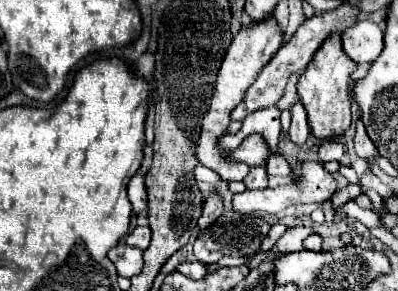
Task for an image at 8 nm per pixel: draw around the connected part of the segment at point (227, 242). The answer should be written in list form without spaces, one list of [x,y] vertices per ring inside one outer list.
[[[224,211],[222,217],[212,227],[202,231],[200,237],[194,241],[194,255],[200,263],[216,263],[216,259],[220,259],[224,255],[230,255],[230,257],[254,255],[260,249],[262,239],[268,235],[268,231],[270,231],[270,223],[262,217]]]

